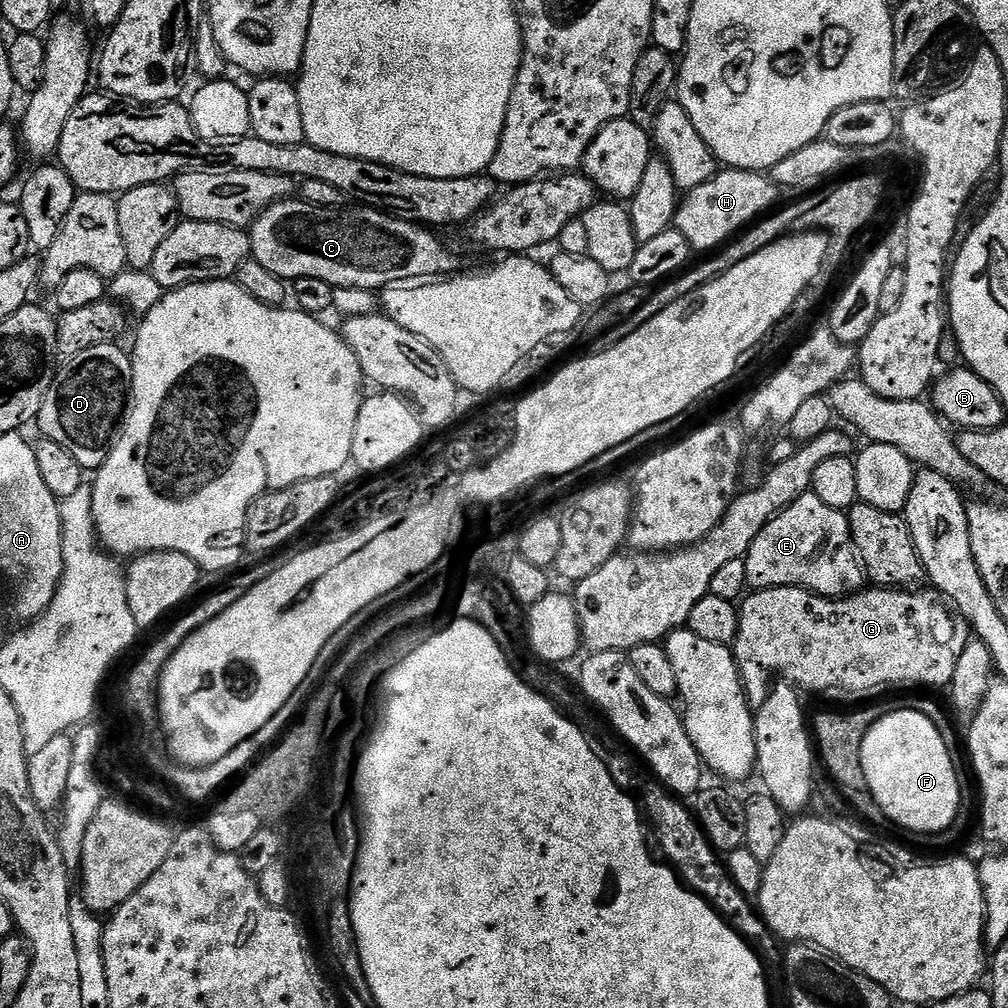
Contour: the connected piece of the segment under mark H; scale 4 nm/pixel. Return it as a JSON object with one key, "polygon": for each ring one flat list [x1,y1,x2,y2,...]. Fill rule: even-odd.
{"polygon":[[740,168,720,170,679,201,674,227,697,253,708,254,731,241,745,226,763,217,773,207,771,204,776,195,778,189,765,173,744,172]]}

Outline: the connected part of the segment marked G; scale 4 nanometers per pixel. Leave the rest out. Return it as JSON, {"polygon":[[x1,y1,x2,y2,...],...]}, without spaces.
{"polygon":[[868,586,851,596,833,598,805,588,761,588,745,595,739,605,738,634,730,647,749,706,755,710,764,705,774,678,805,693,828,692,831,688,868,692,887,684,929,684,932,688,951,685,970,629,963,618,957,618,941,603,935,591,916,591,920,590]]}

